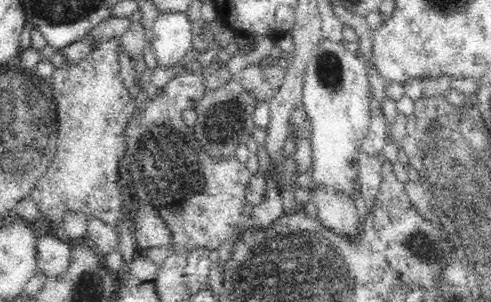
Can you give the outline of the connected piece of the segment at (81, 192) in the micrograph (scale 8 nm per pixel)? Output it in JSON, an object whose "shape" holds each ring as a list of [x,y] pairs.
{"shape":[[[115,36],[107,42],[101,42],[97,50],[89,51],[79,62],[61,64],[55,69],[50,82],[58,123],[54,138],[56,151],[47,173],[36,183],[30,198],[39,213],[45,216],[51,225],[62,231],[67,214],[83,214],[87,218],[99,218],[115,232],[119,232],[121,224],[132,221],[132,218],[123,212],[123,186],[121,186],[119,168],[125,152],[125,125],[134,115],[137,102],[135,97],[131,97],[123,78],[120,77],[121,67],[118,56],[119,37]]]}

